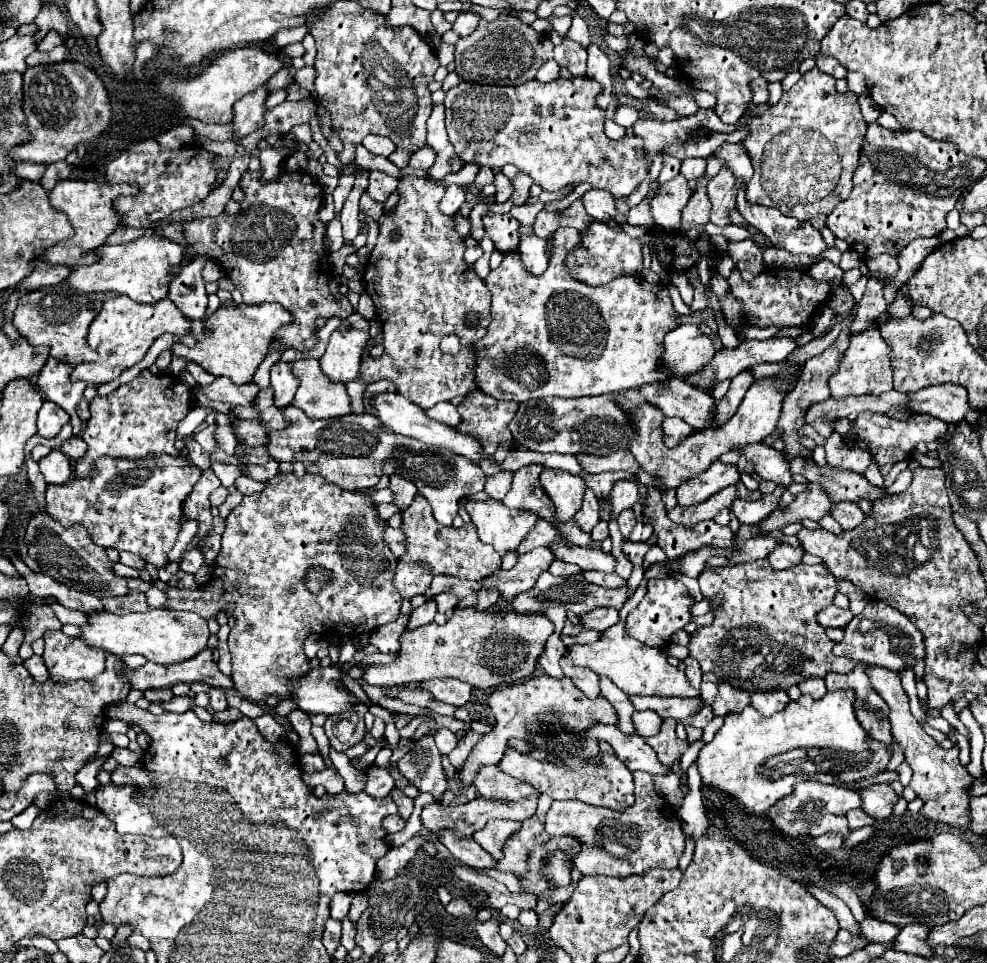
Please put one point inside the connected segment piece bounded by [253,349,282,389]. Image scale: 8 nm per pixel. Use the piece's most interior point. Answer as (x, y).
(262, 376)

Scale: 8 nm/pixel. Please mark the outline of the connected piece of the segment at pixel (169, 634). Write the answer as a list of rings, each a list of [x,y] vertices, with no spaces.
[[[149,610],[143,614],[95,614],[91,616],[91,624],[83,626],[83,640],[89,646],[103,648],[111,654],[141,654],[155,664],[177,664],[197,656],[207,648],[209,628],[207,620],[201,620],[199,614],[193,612],[173,612],[173,610]]]

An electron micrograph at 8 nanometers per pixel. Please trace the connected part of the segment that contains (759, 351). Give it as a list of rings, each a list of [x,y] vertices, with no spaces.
[[[769,338],[769,340],[749,340],[749,342],[741,342],[739,348],[735,350],[721,350],[715,354],[713,358],[713,366],[709,366],[709,370],[705,370],[707,374],[701,374],[701,378],[697,378],[697,374],[693,374],[693,378],[689,378],[689,382],[693,386],[709,386],[709,382],[721,382],[727,378],[737,376],[739,372],[743,372],[745,368],[751,368],[755,364],[775,364],[775,362],[783,362],[793,350],[797,348],[795,338]]]

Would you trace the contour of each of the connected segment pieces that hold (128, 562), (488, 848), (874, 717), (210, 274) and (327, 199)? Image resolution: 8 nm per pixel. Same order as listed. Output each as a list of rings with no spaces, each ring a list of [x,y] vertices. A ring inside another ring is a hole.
[[[121,552],[121,564],[125,566],[131,566],[135,570],[145,570],[145,562],[137,556],[137,554],[131,554],[131,552]]]
[[[493,820],[483,830],[479,830],[477,834],[473,834],[473,840],[485,852],[489,852],[495,860],[501,860],[503,858],[503,844],[505,844],[505,840],[509,836],[513,836],[519,828],[521,828],[521,822],[513,822],[513,820]]]
[[[857,666],[849,674],[829,672],[825,676],[825,684],[827,684],[827,690],[851,688],[857,694],[857,718],[861,726],[869,732],[873,740],[879,740],[891,746],[893,736],[889,726],[889,708],[871,686],[871,680],[867,678],[867,672],[863,666]]]
[[[209,260],[209,262],[205,264],[205,268],[203,268],[203,280],[205,280],[205,282],[217,282],[221,276],[223,276],[221,264]]]
[[[325,194],[323,196],[323,204],[321,204],[317,216],[319,216],[319,220],[323,224],[329,224],[335,218],[335,208],[333,208],[333,196],[331,194]]]

